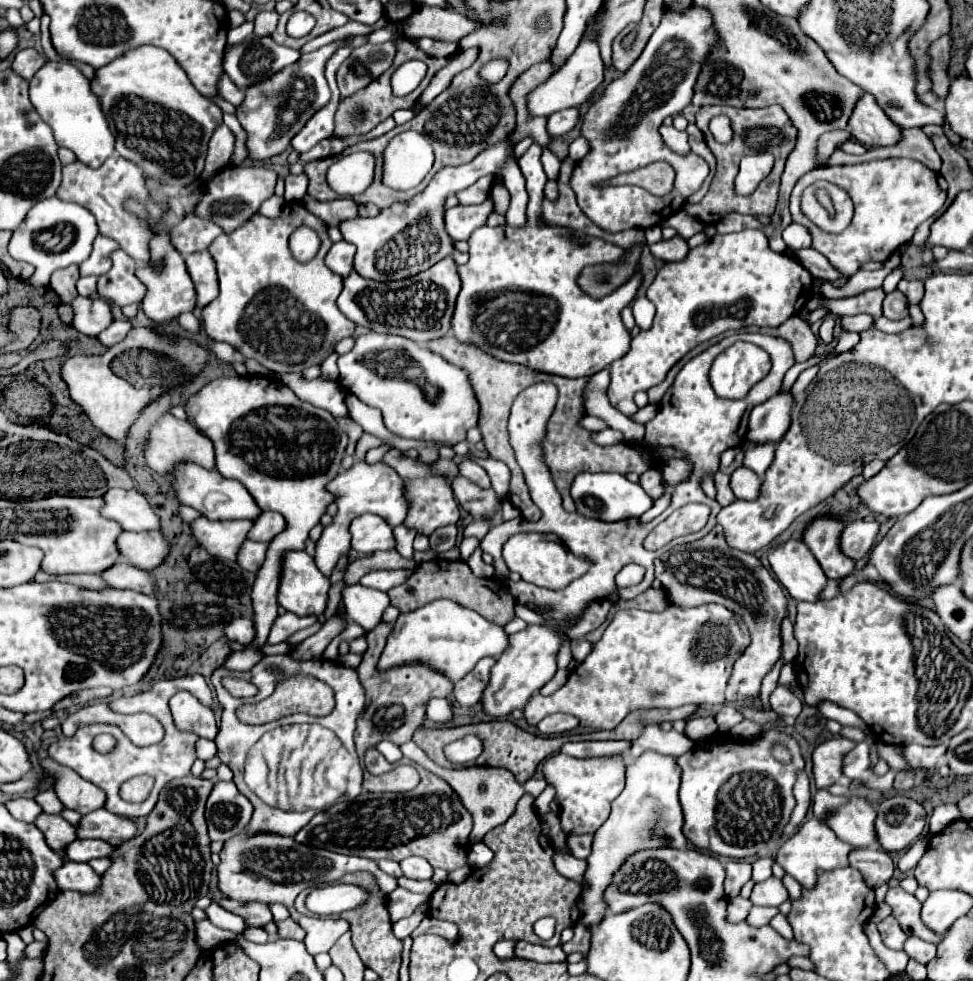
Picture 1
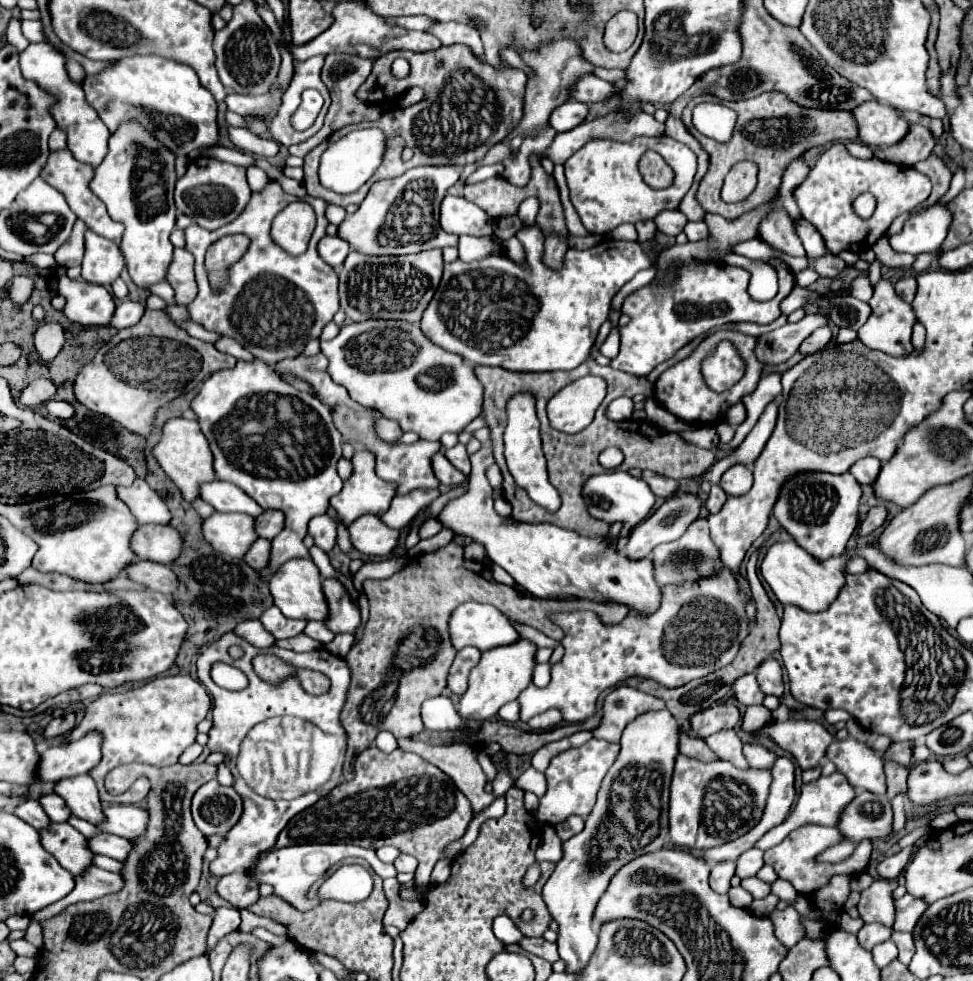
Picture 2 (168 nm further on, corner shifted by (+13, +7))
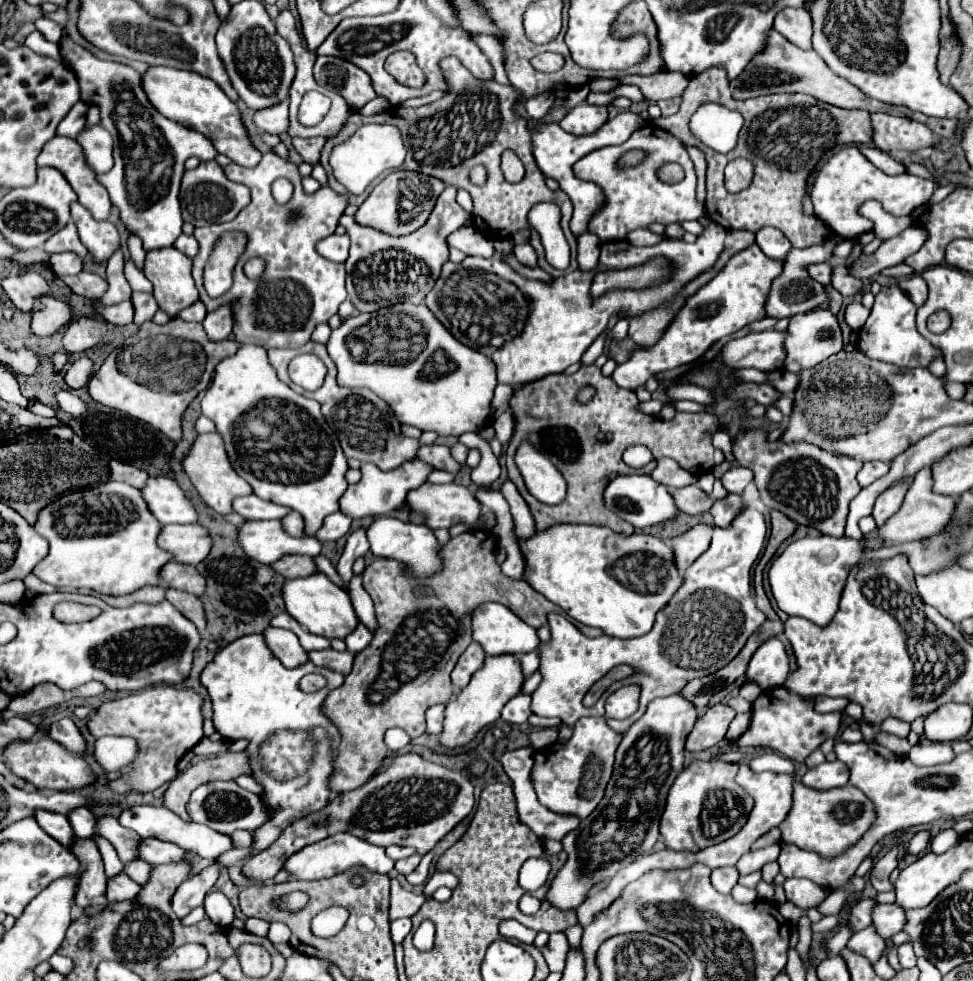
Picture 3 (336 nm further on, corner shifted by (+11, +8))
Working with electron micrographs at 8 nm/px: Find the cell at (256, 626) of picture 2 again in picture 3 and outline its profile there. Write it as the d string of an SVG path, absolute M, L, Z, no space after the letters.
M267 627L267 631L263 631L263 637L267 637L267 647L271 647L273 655L285 667L297 667L307 661L307 651L299 645L299 639L291 631Z

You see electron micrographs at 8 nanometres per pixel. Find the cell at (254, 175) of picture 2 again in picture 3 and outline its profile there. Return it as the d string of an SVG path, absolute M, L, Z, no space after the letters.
M149 67L143 75L141 75L141 87L149 99L149 103L167 119L189 127L193 131L203 133L207 139L211 139L211 143L215 145L215 149L223 155L227 155L231 161L253 169L259 161L261 161L261 153L255 151L255 147L251 145L241 117L239 117L239 109L237 105L207 77L193 73L193 71L181 71L175 67Z

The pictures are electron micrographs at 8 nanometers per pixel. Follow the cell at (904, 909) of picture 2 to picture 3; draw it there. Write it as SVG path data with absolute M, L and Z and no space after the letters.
M897 903L893 905L877 905L873 911L873 925L881 937L891 937L903 931L905 923L905 909Z

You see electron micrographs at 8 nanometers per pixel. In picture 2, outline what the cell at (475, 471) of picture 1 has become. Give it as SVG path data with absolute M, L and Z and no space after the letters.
M457 444L457 446L451 448L451 450L445 450L445 456L451 460L451 464L453 464L455 468L459 468L465 476L469 476L469 472L471 472L471 462L469 462L469 454L467 454L467 450L465 450L463 444Z

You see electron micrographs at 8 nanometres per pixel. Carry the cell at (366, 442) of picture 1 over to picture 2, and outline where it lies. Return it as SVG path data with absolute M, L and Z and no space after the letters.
M381 418L377 422L377 434L387 442L397 442L403 436L403 430L395 422L391 422L387 418Z

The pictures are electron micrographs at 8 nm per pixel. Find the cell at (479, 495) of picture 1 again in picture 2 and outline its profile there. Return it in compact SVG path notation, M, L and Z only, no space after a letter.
M441 450L431 458L431 466L433 466L435 478L445 486L465 484L465 480L467 480L465 474L461 474L457 468L453 468L453 464L449 464L449 460L445 458L445 454Z

